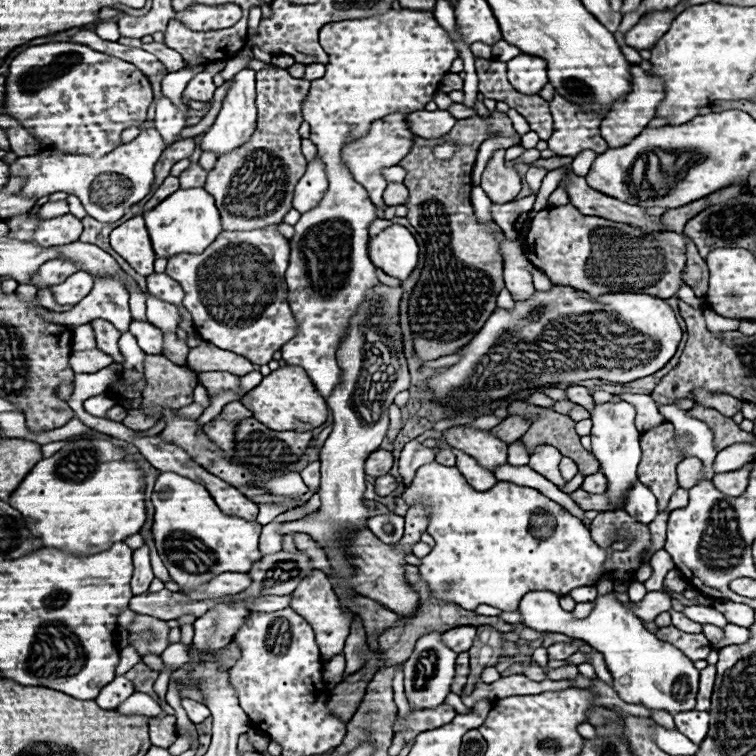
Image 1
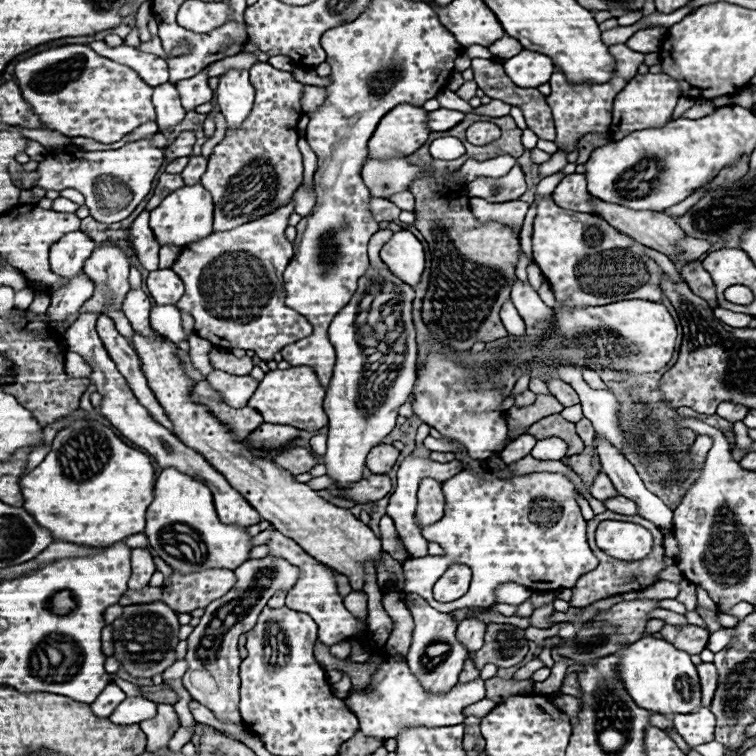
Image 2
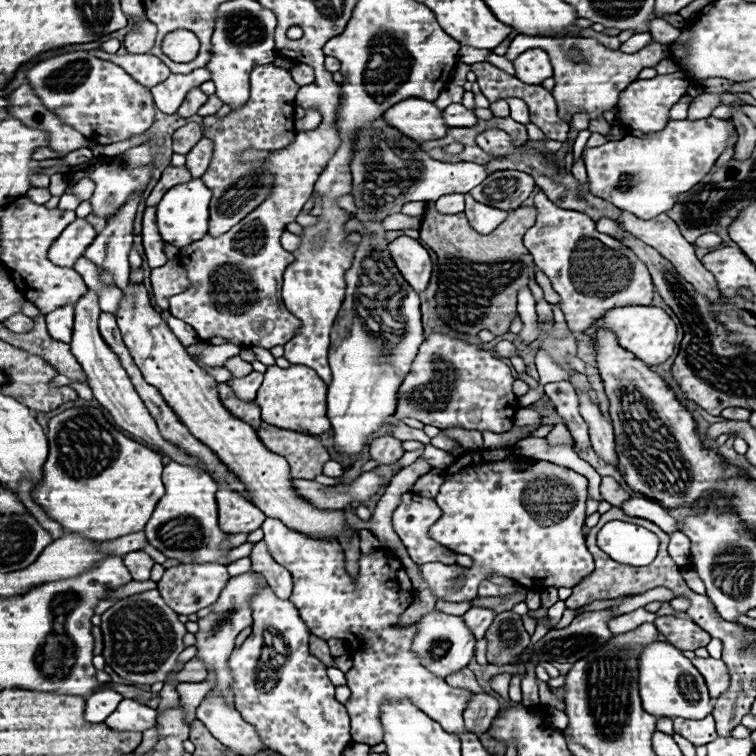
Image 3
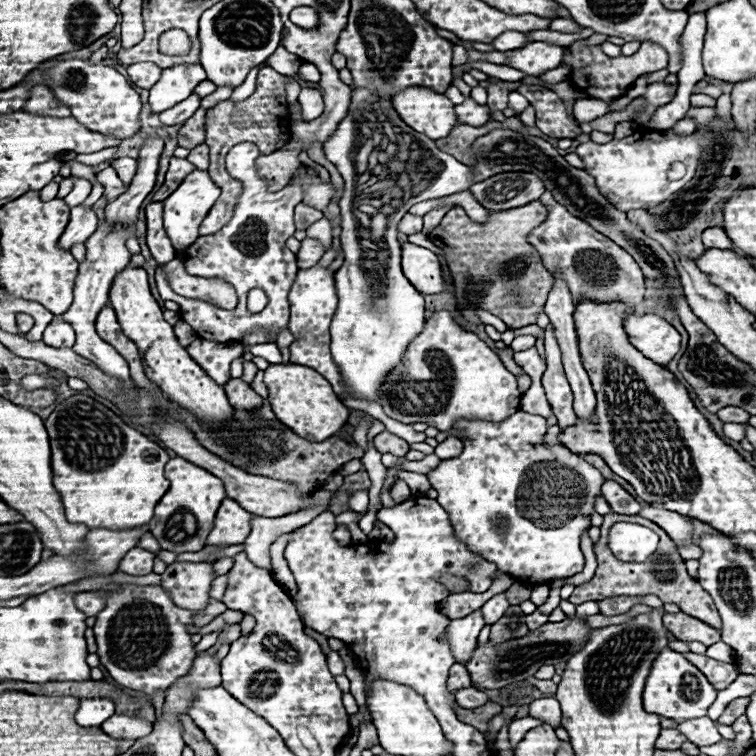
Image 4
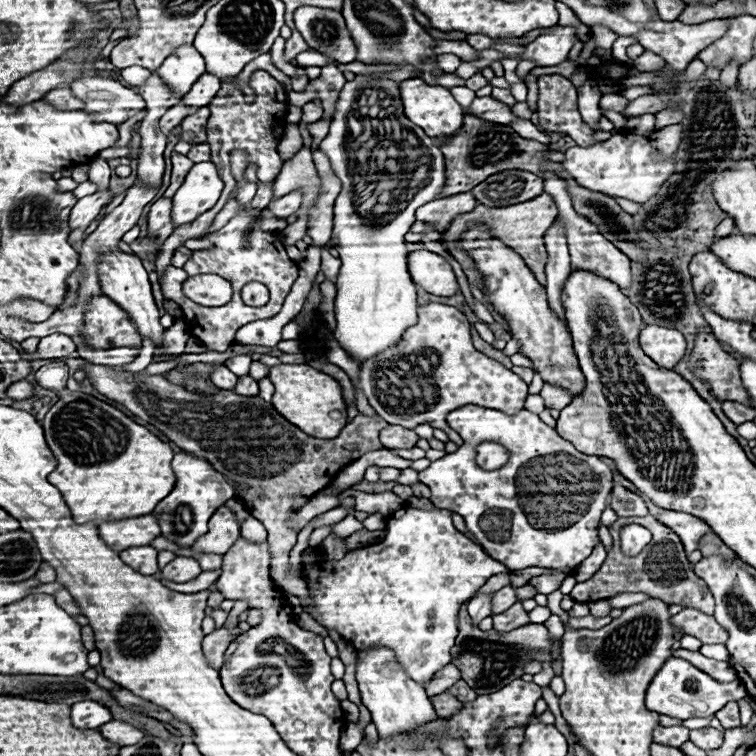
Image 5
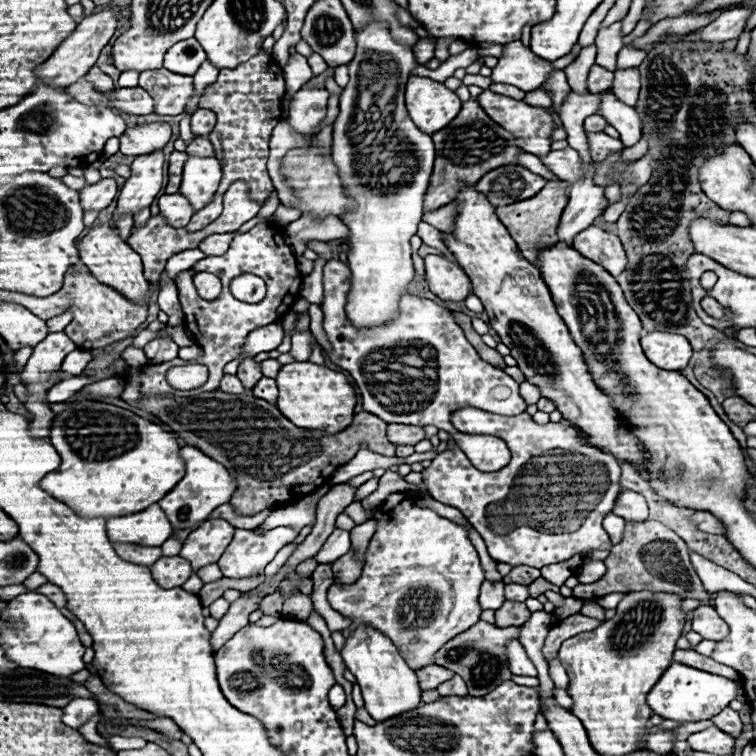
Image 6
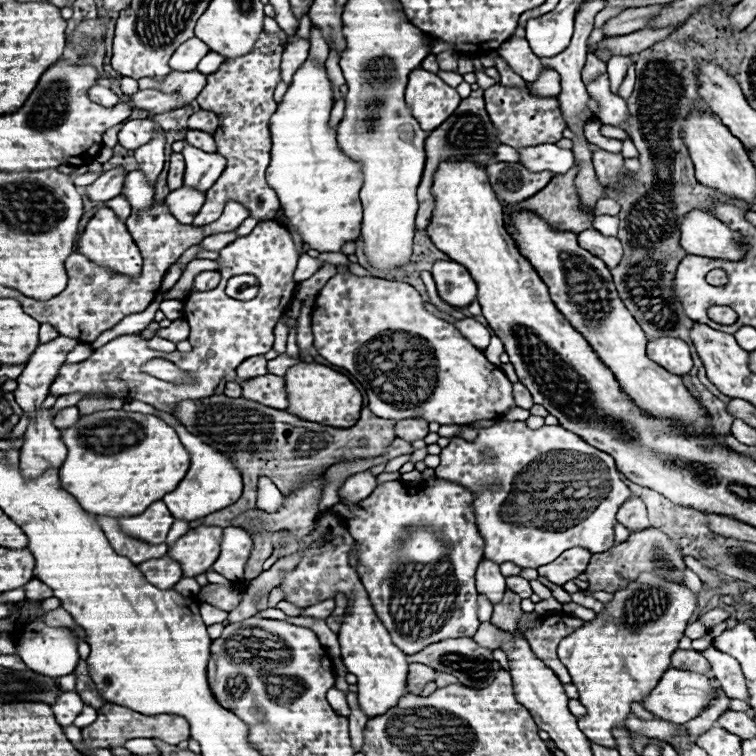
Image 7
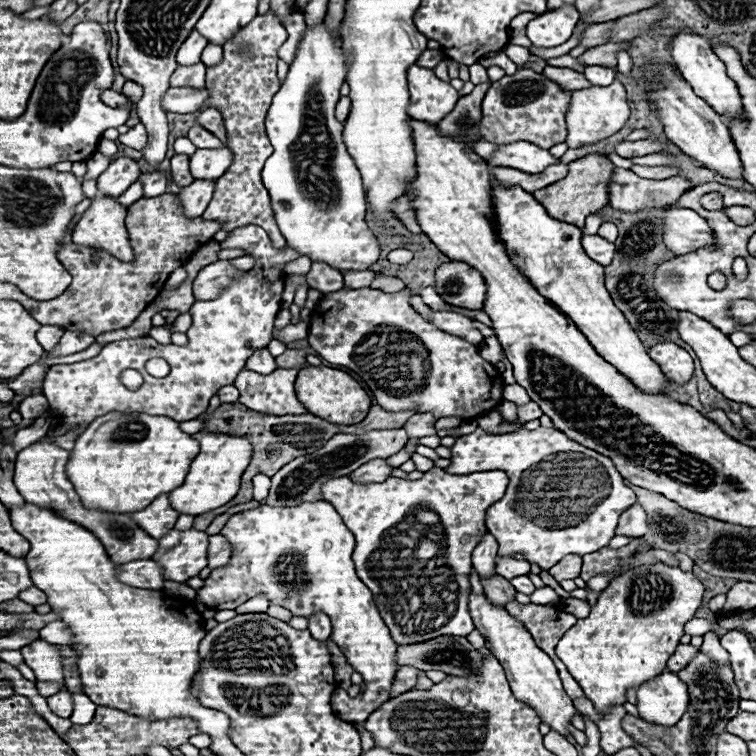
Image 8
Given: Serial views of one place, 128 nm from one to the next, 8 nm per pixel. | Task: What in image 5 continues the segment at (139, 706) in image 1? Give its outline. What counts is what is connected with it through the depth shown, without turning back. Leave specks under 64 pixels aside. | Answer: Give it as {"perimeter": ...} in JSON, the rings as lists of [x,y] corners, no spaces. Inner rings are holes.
{"perimeter":[[[112,720],[108,724],[104,724],[100,728],[102,736],[112,742],[112,744],[118,744],[118,746],[128,746],[128,744],[136,744],[144,738],[144,734],[138,730],[138,728],[132,728],[130,724],[126,722],[118,722],[118,720]]]}

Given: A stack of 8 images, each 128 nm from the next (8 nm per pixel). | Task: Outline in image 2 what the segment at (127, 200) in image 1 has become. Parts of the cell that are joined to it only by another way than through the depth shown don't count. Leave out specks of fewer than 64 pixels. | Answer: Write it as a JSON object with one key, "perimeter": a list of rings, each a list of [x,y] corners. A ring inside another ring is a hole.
{"perimeter":[[[150,138],[126,144],[118,150],[102,150],[102,152],[80,152],[76,158],[68,160],[66,152],[46,156],[40,166],[40,178],[36,186],[46,190],[64,190],[76,188],[86,196],[90,216],[98,222],[111,224],[127,218],[138,206],[138,202],[150,192],[152,180],[162,166],[164,154],[160,148],[150,146]]]}

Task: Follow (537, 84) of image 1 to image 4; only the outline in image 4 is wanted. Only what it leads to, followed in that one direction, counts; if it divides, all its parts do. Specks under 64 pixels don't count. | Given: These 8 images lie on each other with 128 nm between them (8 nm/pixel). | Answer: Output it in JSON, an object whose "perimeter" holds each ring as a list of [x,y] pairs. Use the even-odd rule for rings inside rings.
{"perimeter":[[[530,42],[522,48],[510,50],[506,66],[526,72],[528,76],[540,76],[562,64],[564,48],[550,42]]]}

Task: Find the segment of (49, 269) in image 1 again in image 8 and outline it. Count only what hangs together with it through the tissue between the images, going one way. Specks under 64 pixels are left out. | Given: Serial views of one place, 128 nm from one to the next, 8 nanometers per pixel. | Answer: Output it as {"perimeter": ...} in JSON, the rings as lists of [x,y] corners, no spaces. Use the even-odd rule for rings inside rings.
{"perimeter":[[[120,156],[98,176],[98,190],[108,196],[120,196],[140,176],[140,164],[128,156]]]}

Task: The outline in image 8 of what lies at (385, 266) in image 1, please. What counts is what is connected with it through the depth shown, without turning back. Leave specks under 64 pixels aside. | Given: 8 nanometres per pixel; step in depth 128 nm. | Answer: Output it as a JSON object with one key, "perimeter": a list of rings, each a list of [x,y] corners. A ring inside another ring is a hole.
{"perimeter":[[[448,262],[436,270],[438,294],[454,306],[480,310],[486,300],[486,282],[478,270],[466,262]]]}

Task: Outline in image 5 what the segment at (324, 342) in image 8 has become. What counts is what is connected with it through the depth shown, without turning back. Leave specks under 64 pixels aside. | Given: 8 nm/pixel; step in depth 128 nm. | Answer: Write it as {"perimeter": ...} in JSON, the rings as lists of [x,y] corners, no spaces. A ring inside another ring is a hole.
{"perimeter":[[[322,248],[322,274],[324,274],[324,278],[336,284],[338,272],[340,272],[340,258],[330,256],[330,254]],[[436,302],[418,306],[418,322],[400,336],[398,344],[358,362],[358,368],[358,388],[374,412],[388,424],[400,424],[404,428],[430,424],[432,428],[444,430],[458,446],[464,440],[446,424],[450,410],[476,404],[504,414],[516,414],[524,410],[528,396],[526,382],[472,346],[468,318],[454,306]],[[482,442],[476,446],[476,464],[484,470],[498,470],[508,462],[510,454],[504,450],[504,446],[494,442]]]}

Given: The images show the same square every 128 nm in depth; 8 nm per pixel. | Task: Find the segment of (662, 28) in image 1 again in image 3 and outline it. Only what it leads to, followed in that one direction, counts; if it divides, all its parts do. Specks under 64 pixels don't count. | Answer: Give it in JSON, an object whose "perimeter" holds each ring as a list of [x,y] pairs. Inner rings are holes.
{"perimeter":[[[634,34],[628,42],[624,42],[622,46],[620,46],[620,50],[622,52],[628,52],[628,54],[632,54],[632,52],[638,52],[640,48],[644,48],[644,44],[648,44],[648,40],[652,40],[652,36],[650,34]]]}

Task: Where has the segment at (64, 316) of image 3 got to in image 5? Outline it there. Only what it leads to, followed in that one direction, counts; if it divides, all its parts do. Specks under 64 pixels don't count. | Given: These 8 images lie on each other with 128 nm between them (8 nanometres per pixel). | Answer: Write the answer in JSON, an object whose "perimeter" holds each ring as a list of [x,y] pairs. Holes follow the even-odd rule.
{"perimeter":[[[50,334],[40,340],[38,344],[38,358],[68,358],[72,352],[76,352],[76,344],[66,334]]]}

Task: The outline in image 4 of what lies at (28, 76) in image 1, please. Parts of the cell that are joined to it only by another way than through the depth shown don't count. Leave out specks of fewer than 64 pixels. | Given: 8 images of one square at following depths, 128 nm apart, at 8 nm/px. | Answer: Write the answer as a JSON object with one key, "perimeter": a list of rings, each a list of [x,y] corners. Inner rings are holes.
{"perimeter":[[[66,60],[44,72],[44,84],[56,92],[58,100],[72,108],[72,116],[76,116],[80,124],[92,128],[94,132],[108,132],[120,138],[128,138],[140,128],[140,94],[120,72],[110,66],[90,64],[88,60]]]}

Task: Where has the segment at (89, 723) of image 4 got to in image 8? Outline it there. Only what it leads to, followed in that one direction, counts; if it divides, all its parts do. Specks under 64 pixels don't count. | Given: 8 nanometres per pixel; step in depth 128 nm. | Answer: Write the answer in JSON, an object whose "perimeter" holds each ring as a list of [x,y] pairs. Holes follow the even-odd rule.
{"perimeter":[[[58,692],[58,694],[50,696],[48,706],[56,716],[62,716],[62,718],[70,718],[70,714],[72,714],[72,698],[68,692]]]}

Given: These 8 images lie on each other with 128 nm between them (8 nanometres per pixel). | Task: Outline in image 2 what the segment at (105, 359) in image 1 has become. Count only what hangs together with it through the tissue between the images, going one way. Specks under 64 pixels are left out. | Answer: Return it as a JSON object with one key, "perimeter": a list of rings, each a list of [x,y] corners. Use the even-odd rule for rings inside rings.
{"perimeter":[[[66,356],[66,374],[72,378],[88,378],[92,370],[80,356]]]}

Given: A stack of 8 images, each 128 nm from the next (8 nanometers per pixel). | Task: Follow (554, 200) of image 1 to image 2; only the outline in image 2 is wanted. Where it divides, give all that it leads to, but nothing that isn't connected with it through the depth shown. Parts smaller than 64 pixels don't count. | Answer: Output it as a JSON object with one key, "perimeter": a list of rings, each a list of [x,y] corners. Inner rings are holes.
{"perimeter":[[[568,174],[558,188],[554,190],[552,198],[556,200],[556,204],[562,208],[576,208],[578,212],[594,212],[592,206],[592,196],[586,190],[586,178],[584,174]]]}

